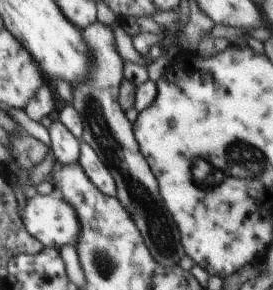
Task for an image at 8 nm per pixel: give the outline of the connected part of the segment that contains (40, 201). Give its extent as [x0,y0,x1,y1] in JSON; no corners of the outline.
[21,190,82,250]

